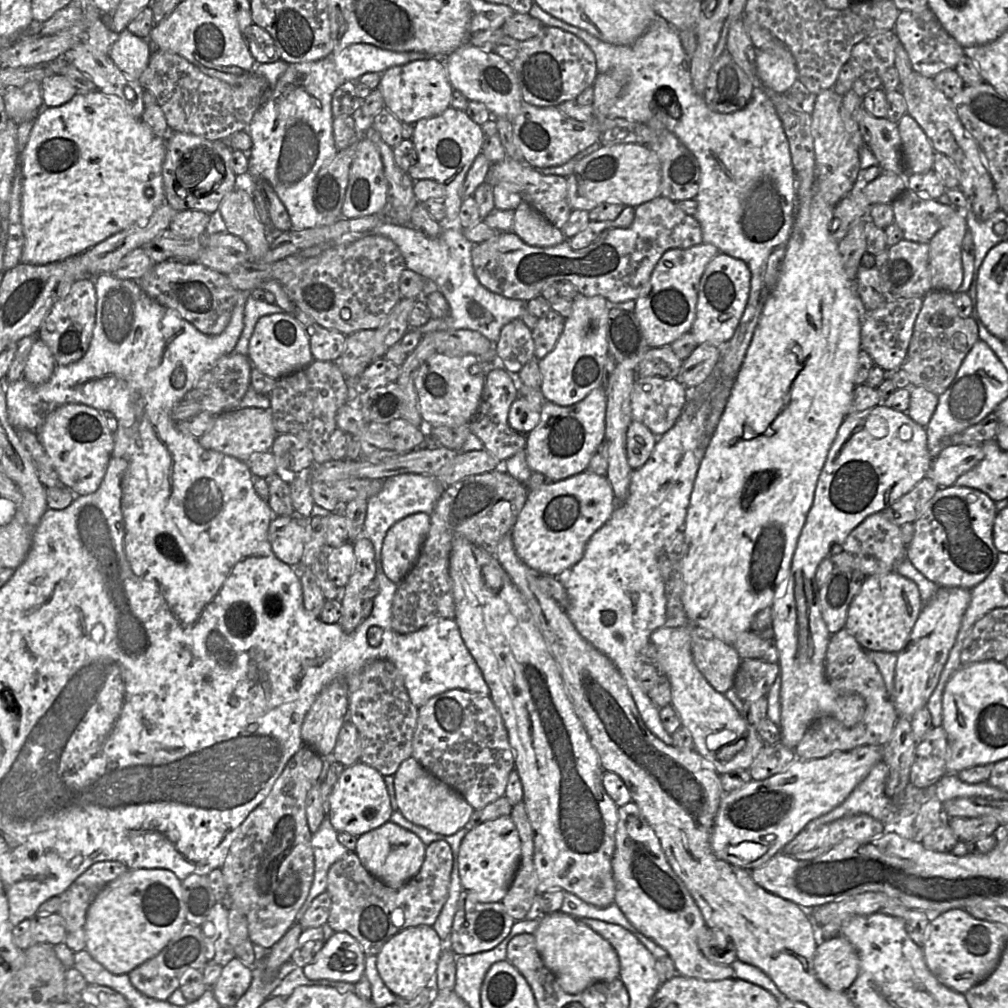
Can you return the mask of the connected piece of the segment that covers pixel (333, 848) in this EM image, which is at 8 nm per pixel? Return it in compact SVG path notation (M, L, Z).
M326 816L319 829L311 836L314 855L314 876L308 896L297 912L296 918L301 914L305 914L315 897L327 891L329 868L333 863L349 853L348 849L339 843L337 833L328 816Z

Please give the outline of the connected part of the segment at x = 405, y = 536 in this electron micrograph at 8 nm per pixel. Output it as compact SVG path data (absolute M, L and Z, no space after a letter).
M415 513L394 524L387 532L381 551L386 576L399 584L415 564L430 529L430 516Z

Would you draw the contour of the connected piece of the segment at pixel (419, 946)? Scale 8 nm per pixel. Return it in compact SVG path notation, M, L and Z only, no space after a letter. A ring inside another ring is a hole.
M428 925L404 929L391 937L376 956L377 971L386 987L397 997L413 998L427 986L431 986L445 943Z

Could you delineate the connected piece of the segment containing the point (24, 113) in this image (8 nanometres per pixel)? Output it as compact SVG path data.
M28 82L21 87L12 87L2 92L7 116L17 125L34 121L44 107L41 85L38 82Z

